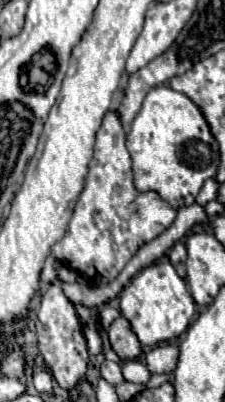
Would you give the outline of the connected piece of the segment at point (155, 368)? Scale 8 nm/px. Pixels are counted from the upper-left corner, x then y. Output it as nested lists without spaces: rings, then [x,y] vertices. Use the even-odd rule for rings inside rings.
[[[161,344],[147,352],[147,368],[153,374],[171,374],[175,370],[179,348],[173,344]]]

